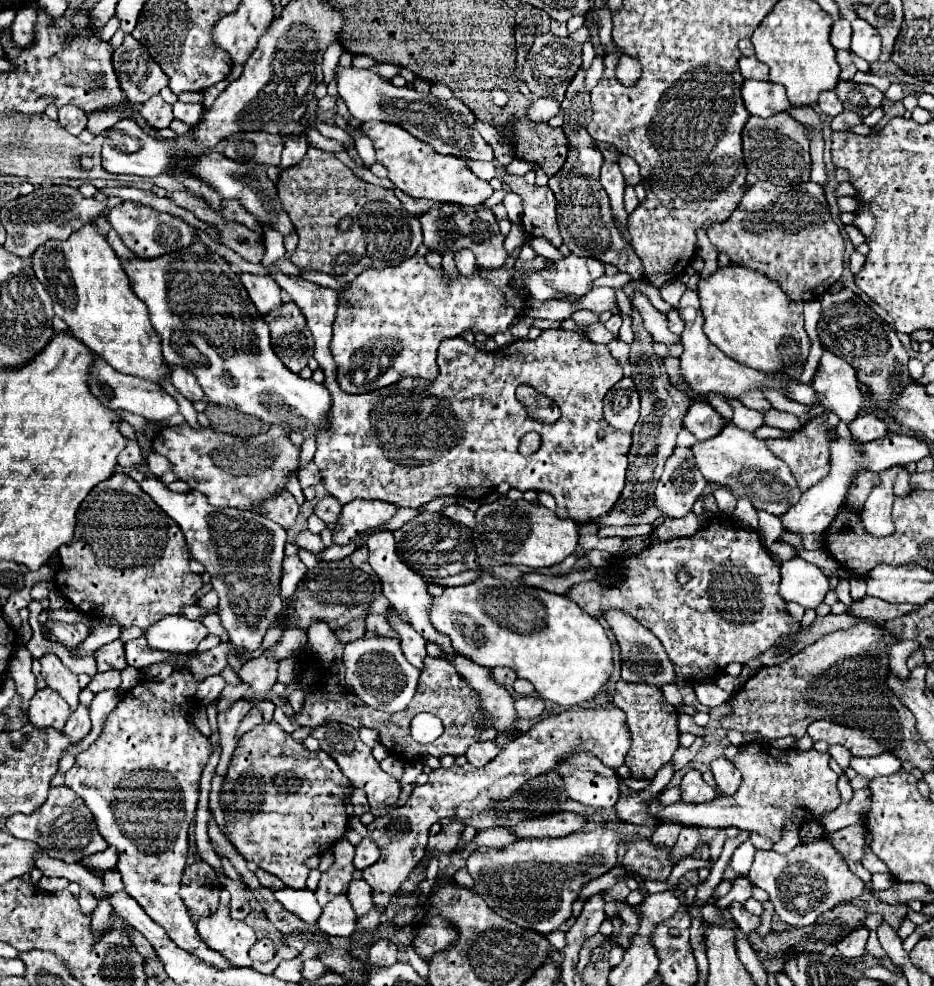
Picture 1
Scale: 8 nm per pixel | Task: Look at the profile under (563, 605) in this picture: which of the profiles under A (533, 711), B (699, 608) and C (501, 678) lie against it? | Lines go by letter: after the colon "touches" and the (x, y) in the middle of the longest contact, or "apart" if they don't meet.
A: touches (541, 697)
B: touches (580, 607)
C: touches (506, 667)

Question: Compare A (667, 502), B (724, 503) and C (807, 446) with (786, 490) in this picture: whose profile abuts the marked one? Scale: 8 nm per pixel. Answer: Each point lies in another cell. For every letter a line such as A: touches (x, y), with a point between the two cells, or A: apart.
A: touches (701, 472)
B: touches (730, 490)
C: touches (786, 465)

